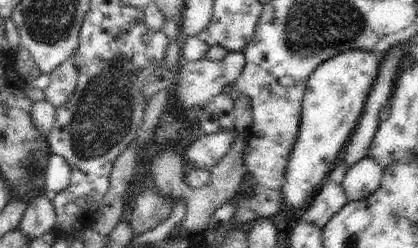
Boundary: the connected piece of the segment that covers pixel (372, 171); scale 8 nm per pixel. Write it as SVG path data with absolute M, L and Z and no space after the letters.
M370 156L351 166L341 183L348 197L348 203L364 200L376 192L376 189L380 188L384 169Z

